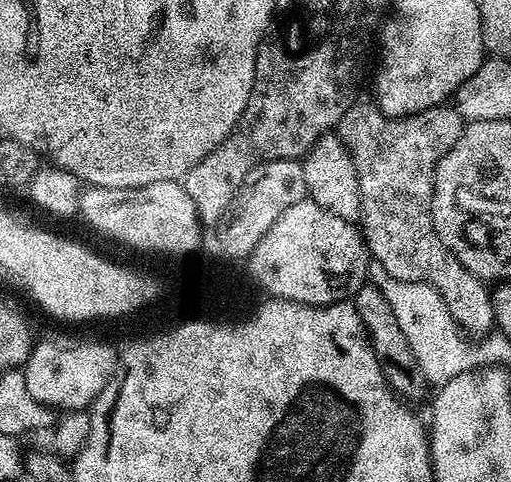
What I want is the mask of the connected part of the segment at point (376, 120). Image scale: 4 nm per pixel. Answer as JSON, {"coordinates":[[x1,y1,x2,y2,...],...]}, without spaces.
{"coordinates":[[356,104,351,106,345,112,345,116,341,116,337,127,337,133,340,140,345,144,345,148,349,152,349,156,353,160,353,164,357,168,357,180,361,188,361,233,367,241,367,253,384,271,382,272,388,278,396,278,402,282,426,282,428,286,437,288,437,292,445,300,445,304,449,308,449,316,459,325,460,330,471,336,483,336,494,327,493,308,491,307,491,292,488,283,483,282,477,276,473,276,473,272,469,272,461,264,461,260,457,260,457,256,453,256,453,252,449,252,449,248,445,248,445,244,441,244,441,240,437,236,437,232,433,228,433,216,431,215,431,201,433,200,433,180,435,179,435,169,441,160,441,156,445,156,445,152,449,152,449,148,453,148,453,144,457,144,457,140,461,136,465,120,460,116,454,105,444,104,441,106,431,106,428,110,422,110,416,114,406,114,404,118,389,118,386,114,379,111,378,105,362,106]]}

